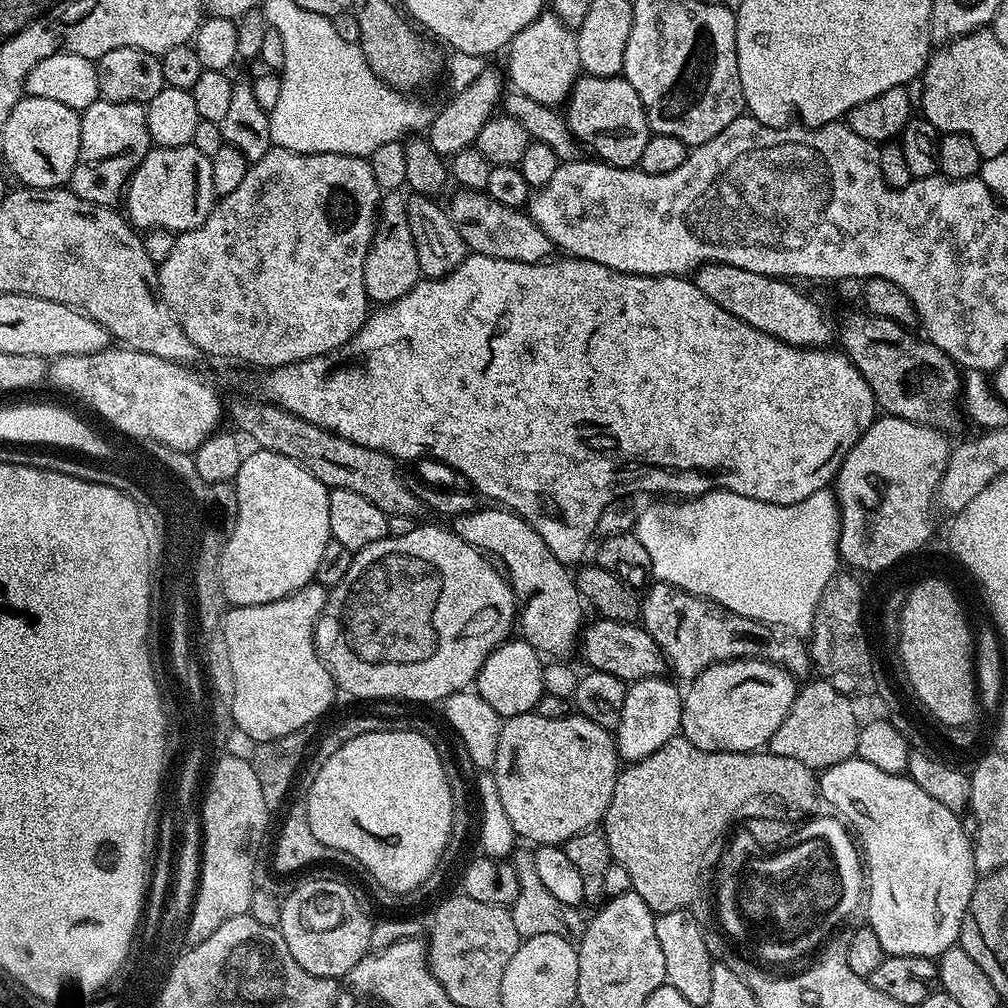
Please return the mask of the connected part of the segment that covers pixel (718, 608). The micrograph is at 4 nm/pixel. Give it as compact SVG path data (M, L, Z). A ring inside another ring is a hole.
M653 583L653 588L643 594L640 603L639 623L647 631L651 638L661 648L667 667L672 668L684 679L691 682L700 672L706 670L712 664L726 663L732 660L768 660L786 669L796 668L804 670L804 666L812 666L810 658L804 658L809 649L804 646L792 648L793 633L787 632L777 624L767 624L746 618L742 614L734 614L726 610L721 604L715 604L712 600L703 600L700 596L691 596L689 592L683 592L673 584Z

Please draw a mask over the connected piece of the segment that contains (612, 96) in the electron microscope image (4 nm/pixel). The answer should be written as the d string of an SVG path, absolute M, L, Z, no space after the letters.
M581 75L568 95L567 108L566 119L577 144L587 151L589 148L592 151L589 153L595 159L613 164L616 168L639 165L642 150L646 150L650 129L642 98L638 98L638 90L634 90L634 86L630 86L623 75L610 78Z

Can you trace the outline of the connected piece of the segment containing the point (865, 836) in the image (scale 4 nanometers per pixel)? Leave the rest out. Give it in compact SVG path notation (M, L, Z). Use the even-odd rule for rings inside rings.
M859 758L830 765L819 773L818 779L822 798L831 806L833 813L843 817L854 832L856 827L855 835L866 869L866 924L874 930L874 934L878 934L884 953L889 956L938 958L946 949L953 947L959 941L960 927L978 879L972 857L972 841L961 817L934 802L934 798L930 798L930 794L926 794L926 790L922 790L922 786L914 783L907 774L886 773Z

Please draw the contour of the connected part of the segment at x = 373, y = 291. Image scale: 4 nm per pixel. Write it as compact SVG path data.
M400 190L383 193L376 217L376 233L372 236L372 245L366 254L364 285L369 301L376 306L393 304L398 298L405 296L422 278L418 266L418 250L410 234L409 197L403 194Z

